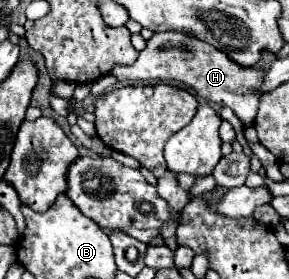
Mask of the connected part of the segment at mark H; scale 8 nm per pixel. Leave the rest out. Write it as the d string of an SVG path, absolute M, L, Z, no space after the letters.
M154 33L148 39L148 45L144 47L144 51L140 51L138 61L130 67L114 67L112 73L118 81L162 81L162 83L182 83L190 89L194 89L200 97L214 101L218 105L228 105L242 123L252 125L254 117L256 117L256 109L258 109L258 101L260 97L252 91L254 87L258 87L262 83L262 75L264 71L258 69L244 69L238 67L234 61L230 61L228 57L224 57L222 51L214 49L212 45L194 39L190 35L184 33Z

